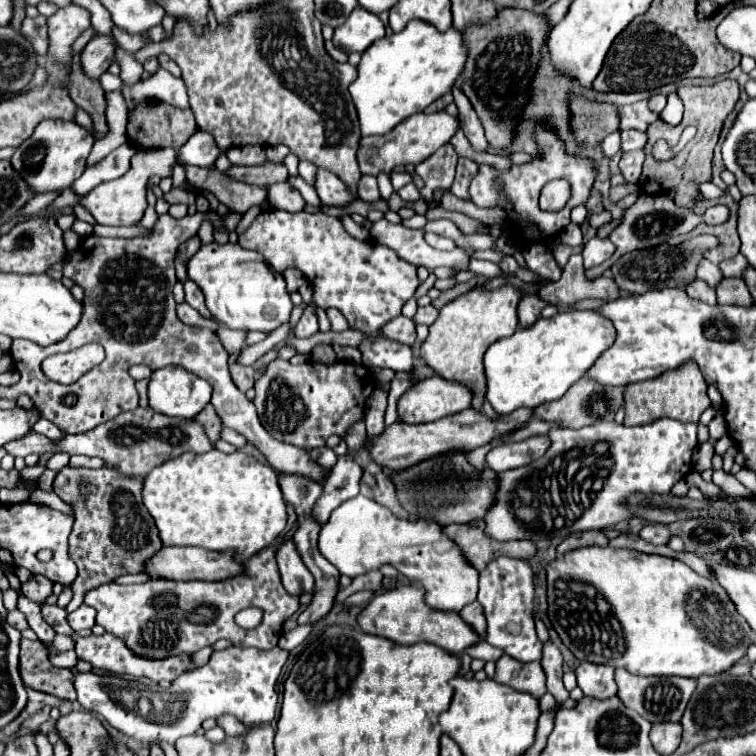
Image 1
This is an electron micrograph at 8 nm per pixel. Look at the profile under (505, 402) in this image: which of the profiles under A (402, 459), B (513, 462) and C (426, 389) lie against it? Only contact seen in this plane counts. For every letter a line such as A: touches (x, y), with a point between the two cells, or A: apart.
A: touches (515, 410)
B: apart
C: apart

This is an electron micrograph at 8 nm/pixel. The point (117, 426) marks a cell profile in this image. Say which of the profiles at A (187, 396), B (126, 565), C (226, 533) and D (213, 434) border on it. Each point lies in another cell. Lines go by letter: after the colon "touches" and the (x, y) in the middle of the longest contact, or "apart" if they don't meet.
A: touches (168, 415)
B: touches (122, 474)
C: touches (177, 456)
D: touches (204, 431)

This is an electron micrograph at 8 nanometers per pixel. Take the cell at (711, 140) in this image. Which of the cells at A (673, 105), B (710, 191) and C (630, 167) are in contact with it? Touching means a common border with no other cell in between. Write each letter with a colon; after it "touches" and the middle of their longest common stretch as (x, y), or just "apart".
A: touches (682, 104)
B: touches (702, 182)
C: touches (642, 165)

